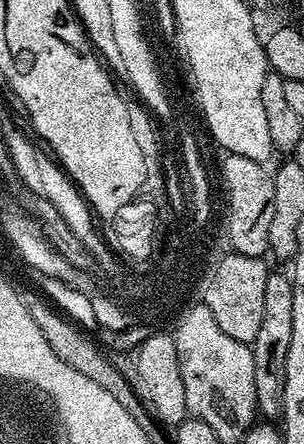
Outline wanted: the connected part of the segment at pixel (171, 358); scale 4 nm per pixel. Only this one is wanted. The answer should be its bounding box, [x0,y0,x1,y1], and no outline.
[118,332,189,428]

